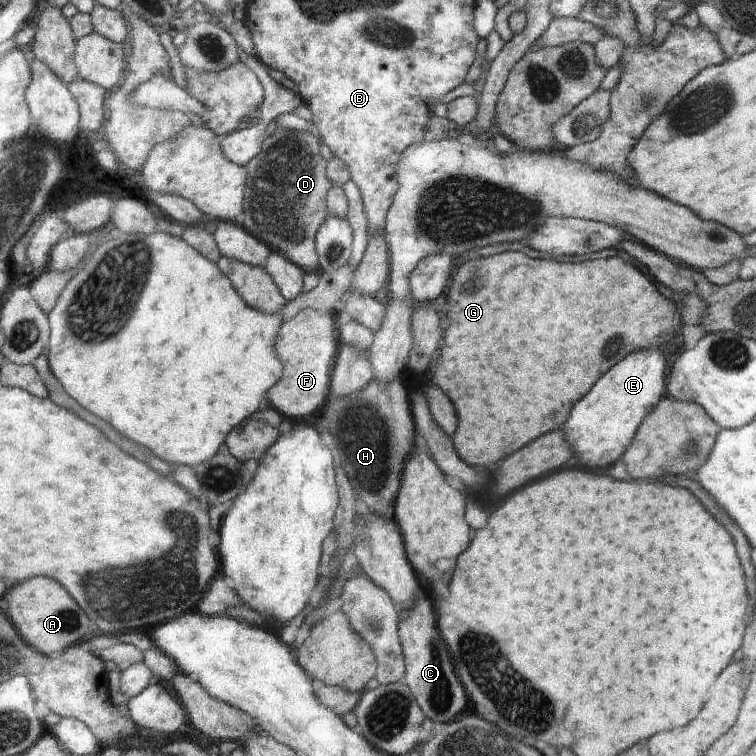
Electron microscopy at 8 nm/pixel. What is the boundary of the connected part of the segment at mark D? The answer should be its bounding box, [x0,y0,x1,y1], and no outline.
[242,127,333,269]

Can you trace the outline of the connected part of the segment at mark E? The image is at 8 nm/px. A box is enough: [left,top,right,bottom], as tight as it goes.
[562,344,670,468]

